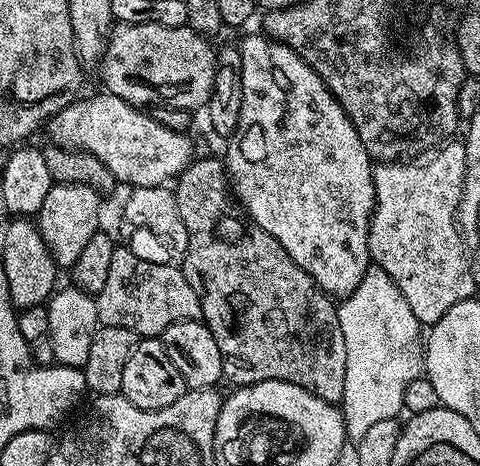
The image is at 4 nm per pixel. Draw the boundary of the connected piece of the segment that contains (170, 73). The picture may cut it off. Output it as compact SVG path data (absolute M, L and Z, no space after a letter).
M125 25L112 26L107 36L107 46L103 49L101 68L103 83L110 94L121 97L121 101L131 103L140 109L151 109L156 105L181 107L194 112L195 107L206 108L213 93L215 77L216 48L210 47L208 40L192 27L170 27L169 25Z

